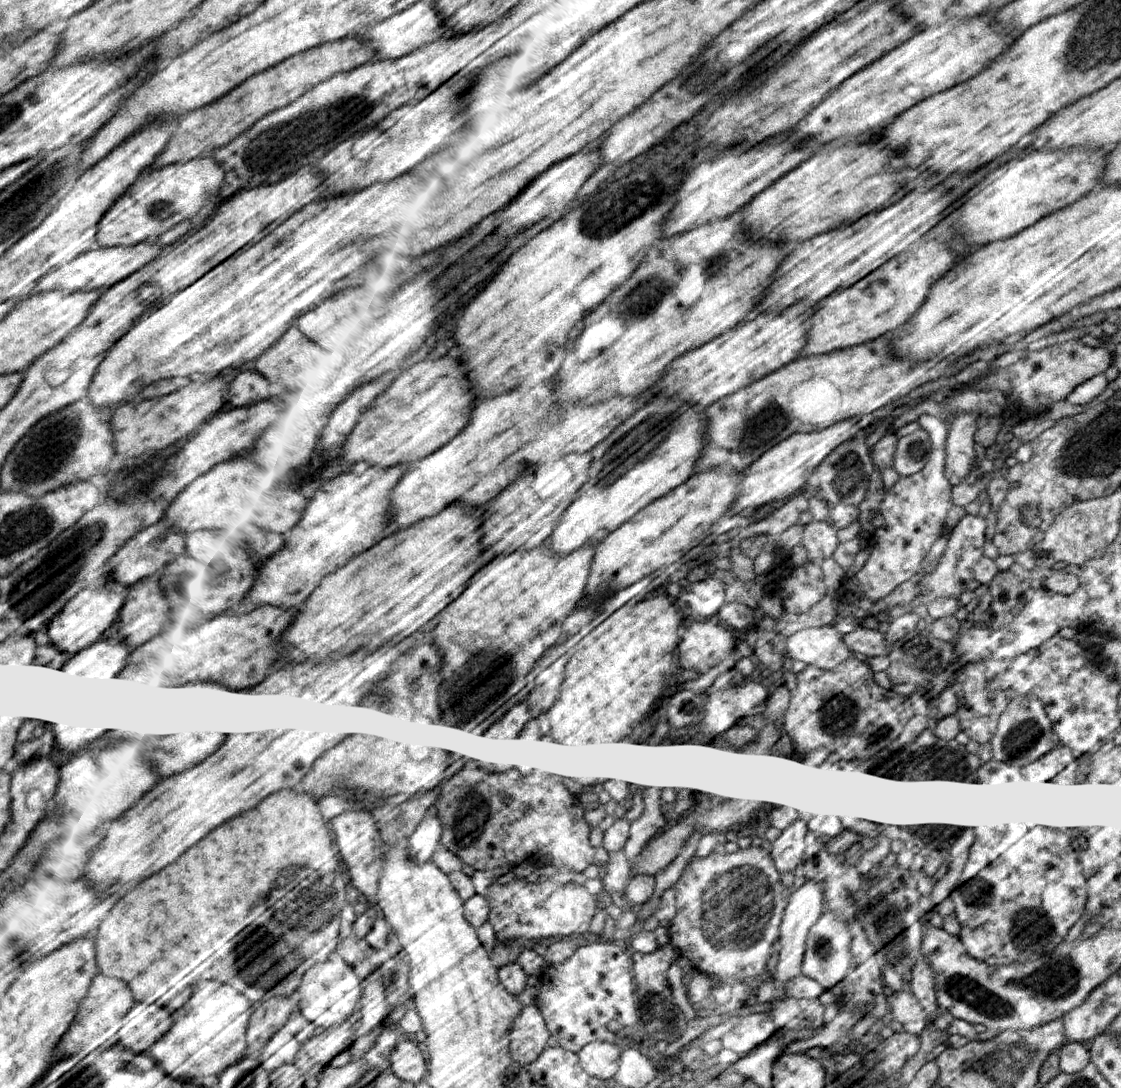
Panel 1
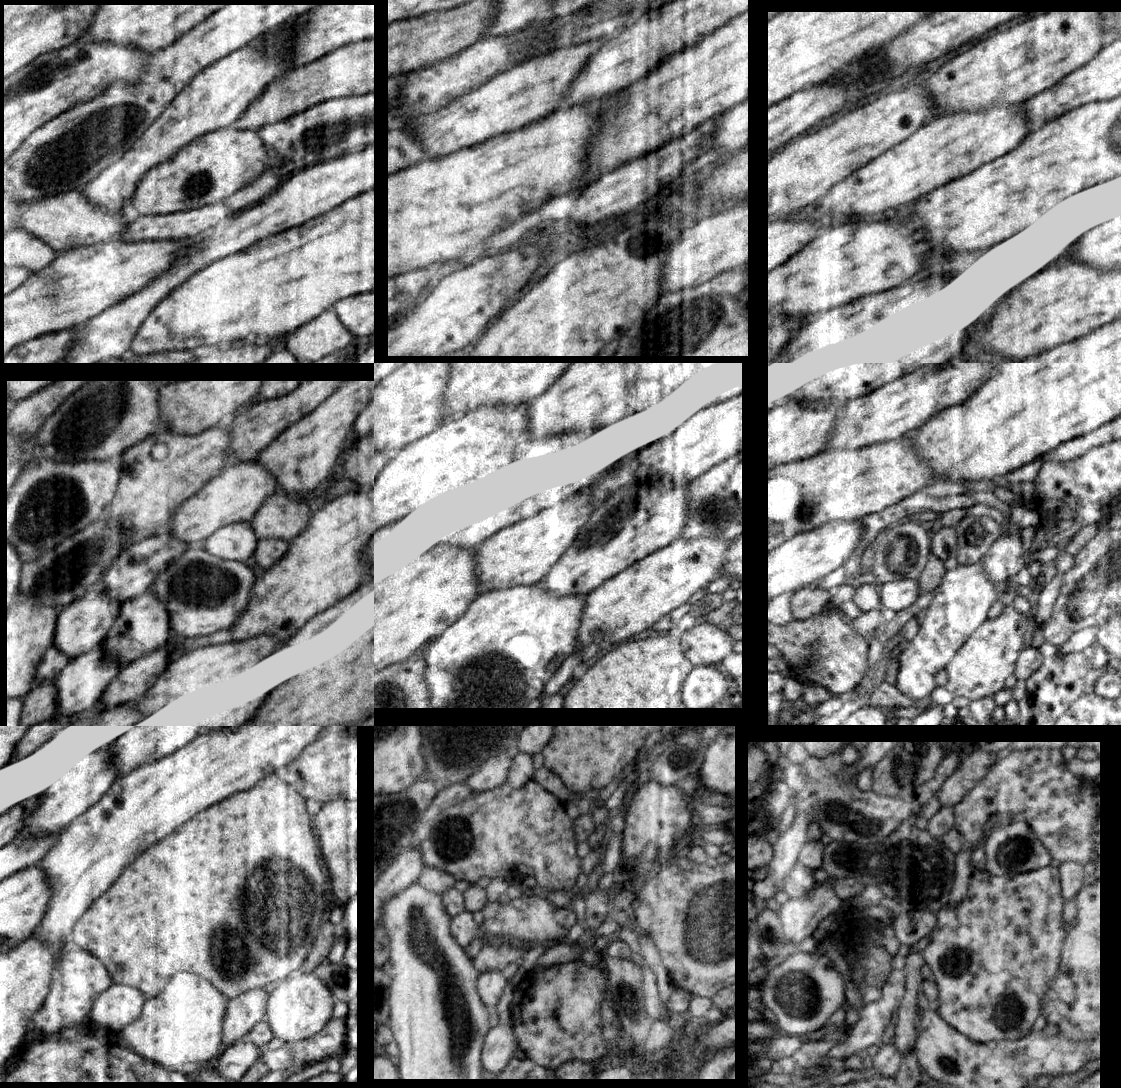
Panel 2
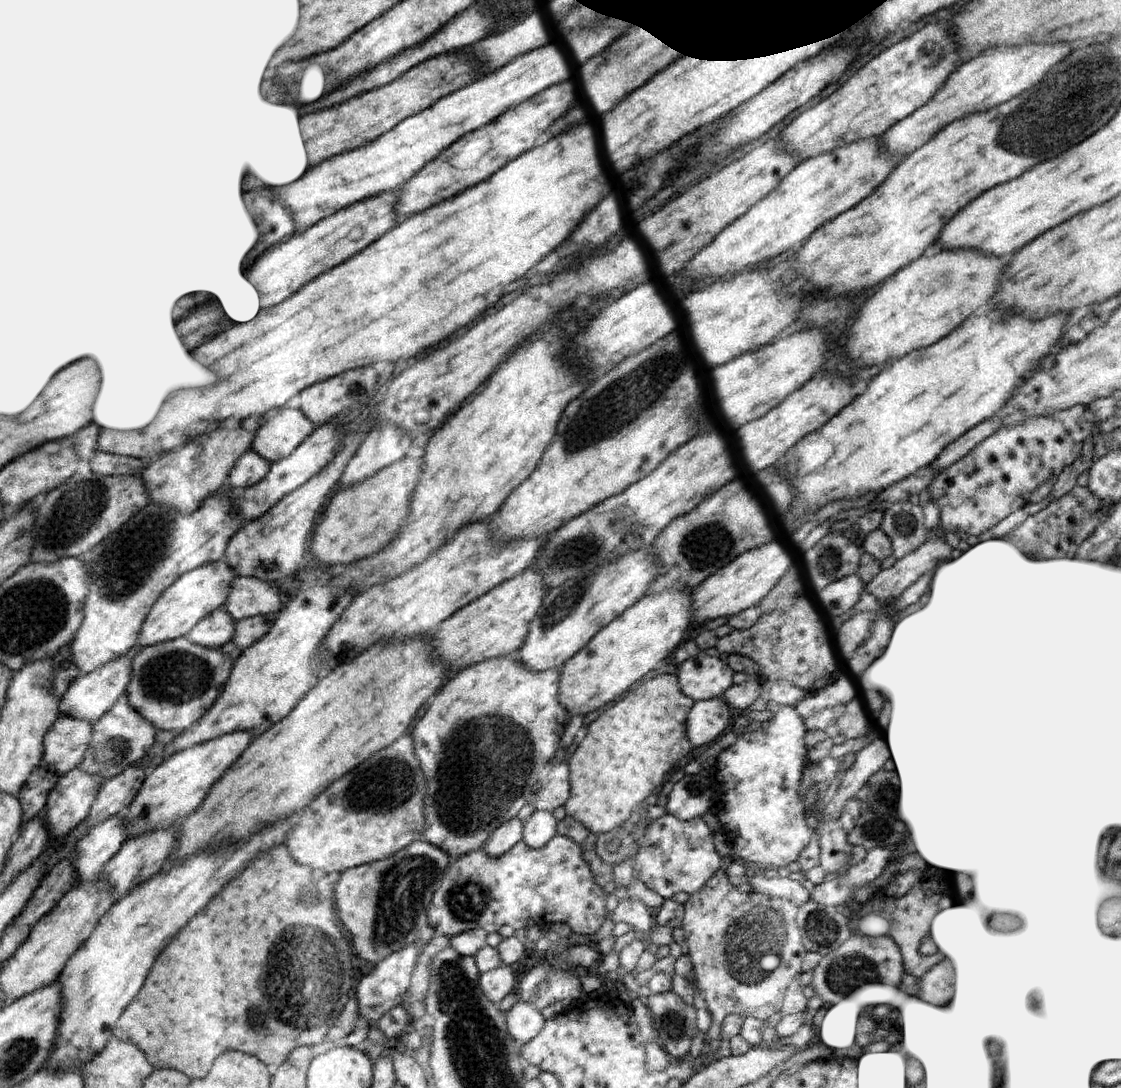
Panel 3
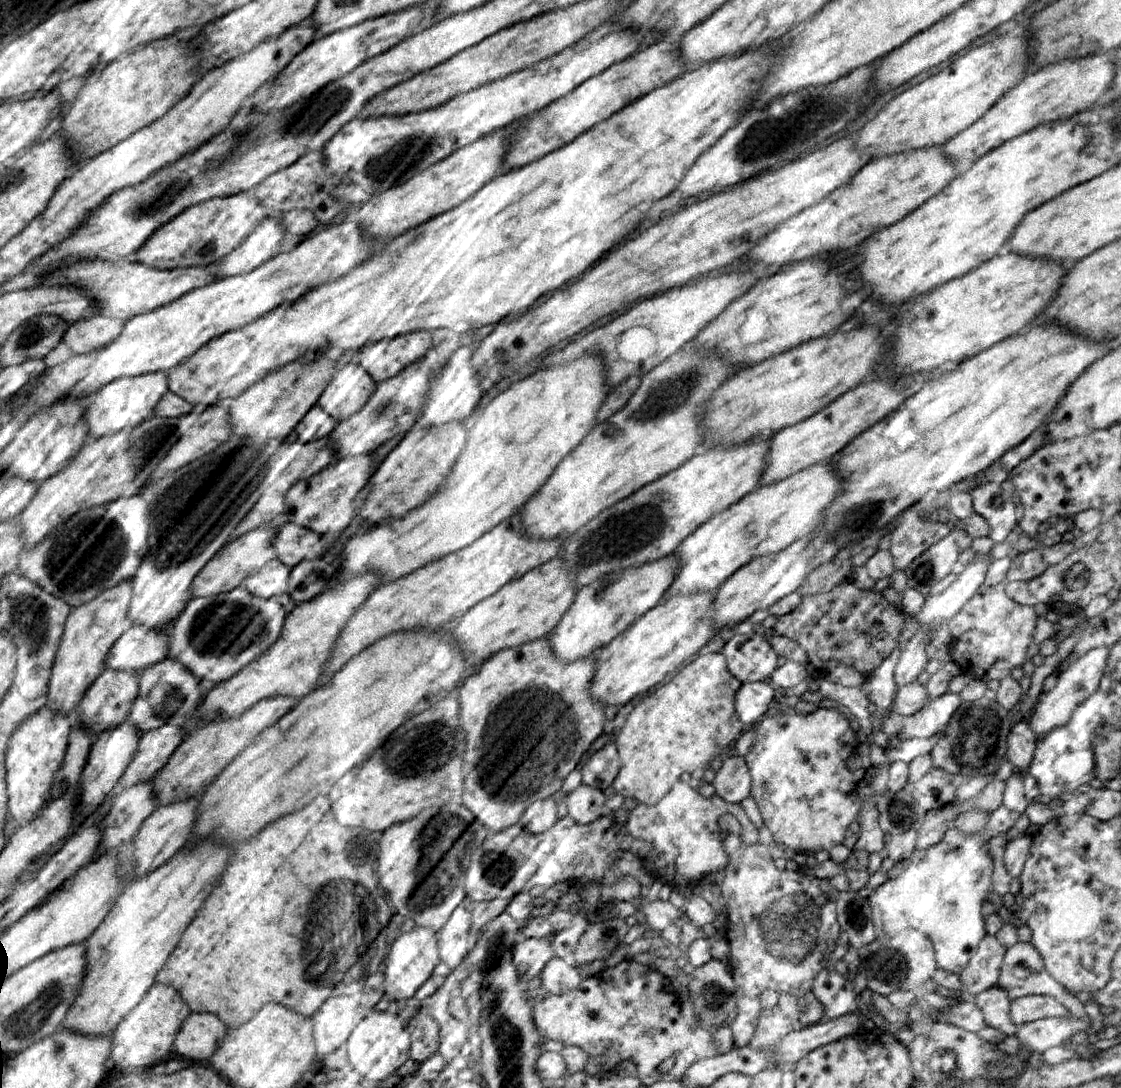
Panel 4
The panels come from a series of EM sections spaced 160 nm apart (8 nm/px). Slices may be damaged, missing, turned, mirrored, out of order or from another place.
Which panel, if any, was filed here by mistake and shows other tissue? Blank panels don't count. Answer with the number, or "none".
none

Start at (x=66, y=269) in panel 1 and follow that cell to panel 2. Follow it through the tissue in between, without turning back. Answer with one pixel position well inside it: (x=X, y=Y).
(x=187, y=225)

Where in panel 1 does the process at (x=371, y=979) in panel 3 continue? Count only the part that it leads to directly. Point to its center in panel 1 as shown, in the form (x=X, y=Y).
(x=425, y=839)

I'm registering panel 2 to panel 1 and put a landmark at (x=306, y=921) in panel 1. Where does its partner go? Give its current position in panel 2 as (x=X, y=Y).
(x=285, y=923)

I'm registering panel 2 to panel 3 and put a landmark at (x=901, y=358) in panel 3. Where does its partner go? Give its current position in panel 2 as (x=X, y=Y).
(x=1000, y=367)

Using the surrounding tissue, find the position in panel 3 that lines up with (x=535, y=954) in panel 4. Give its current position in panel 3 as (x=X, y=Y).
(x=497, y=988)

